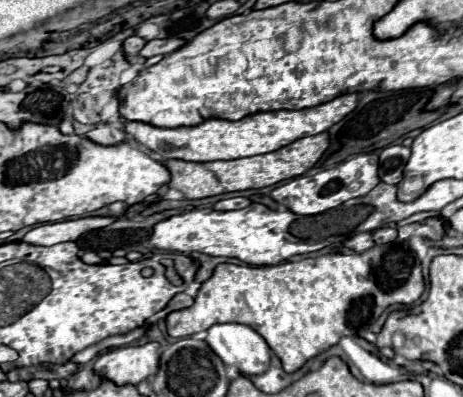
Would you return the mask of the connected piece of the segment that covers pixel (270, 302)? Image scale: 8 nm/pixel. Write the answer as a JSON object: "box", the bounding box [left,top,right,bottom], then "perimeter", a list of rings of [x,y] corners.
{"box":[167,244,423,374],"perimeter":[[[387,244],[373,246],[363,254],[325,254],[315,258],[301,258],[277,266],[239,266],[239,264],[219,264],[213,276],[203,282],[197,292],[195,304],[181,312],[171,312],[167,316],[167,332],[173,338],[185,338],[201,330],[209,330],[213,324],[221,322],[237,322],[251,326],[259,332],[269,348],[277,354],[287,374],[297,372],[307,360],[335,346],[343,336],[353,336],[359,330],[369,328],[383,310],[393,304],[413,304],[423,294],[423,276],[421,264],[415,252],[411,252],[405,244]]]}

